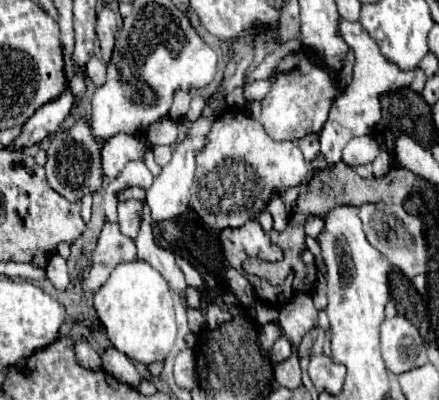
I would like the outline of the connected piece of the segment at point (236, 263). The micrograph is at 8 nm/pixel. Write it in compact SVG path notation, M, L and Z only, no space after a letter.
M255 219L247 221L243 227L223 229L219 233L219 237L221 237L225 261L229 265L233 265L235 269L239 269L241 273L245 273L241 263L247 257L261 257L265 261L281 259L279 247L271 243L267 233L261 229L259 221L255 221Z

